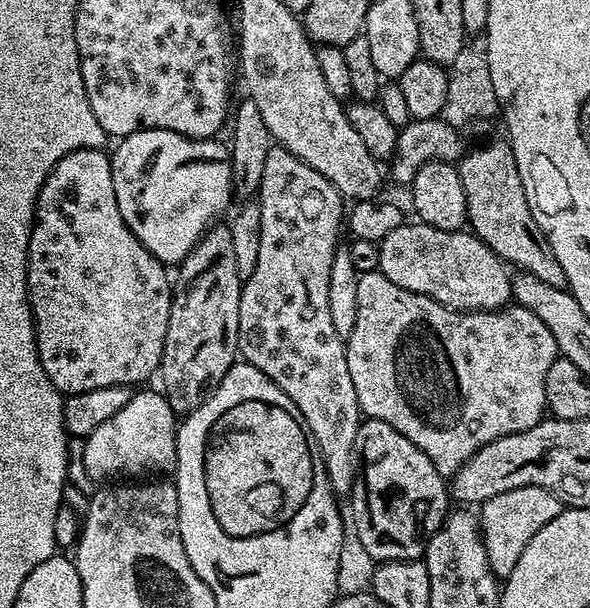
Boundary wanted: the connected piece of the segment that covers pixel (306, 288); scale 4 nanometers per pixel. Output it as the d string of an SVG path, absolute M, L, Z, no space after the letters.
M273 145L262 164L258 201L262 212L262 241L258 243L258 264L254 272L243 279L240 287L236 349L243 361L258 368L258 372L265 374L275 386L286 392L286 396L290 396L290 400L294 400L294 408L302 412L302 420L306 420L318 444L332 493L348 496L356 479L356 437L362 415L358 392L354 392L354 380L350 380L346 364L346 342L330 321L328 303L330 264L334 264L334 256L341 245L340 230L342 234L346 202L322 172L314 172L310 164L277 145Z

